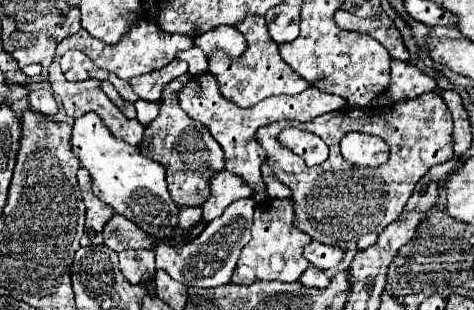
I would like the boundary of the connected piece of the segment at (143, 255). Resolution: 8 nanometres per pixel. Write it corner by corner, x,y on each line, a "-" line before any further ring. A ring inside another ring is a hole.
123,250
119,254
119,266
131,284
153,280
155,252
153,250

